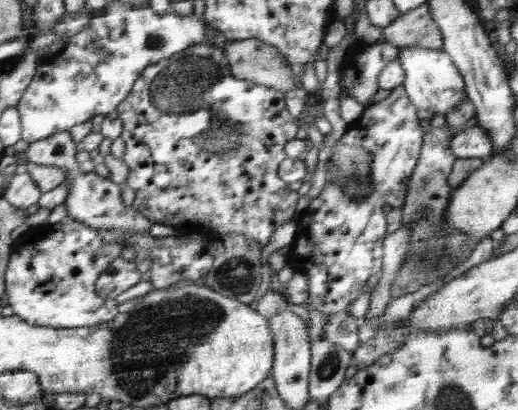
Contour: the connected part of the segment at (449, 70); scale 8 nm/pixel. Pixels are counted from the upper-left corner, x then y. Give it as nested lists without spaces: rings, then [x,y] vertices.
[[[402,47],[399,52],[399,63],[405,71],[402,86],[417,109],[431,112],[434,115],[447,115],[452,109],[456,109],[457,105],[460,105],[461,100],[465,100],[465,96],[468,96],[463,75],[457,69],[452,57],[443,49]]]

